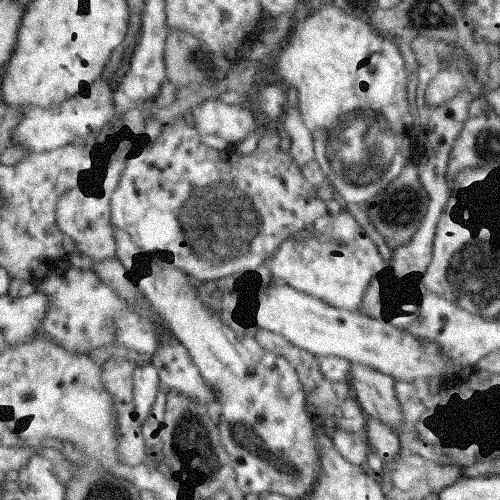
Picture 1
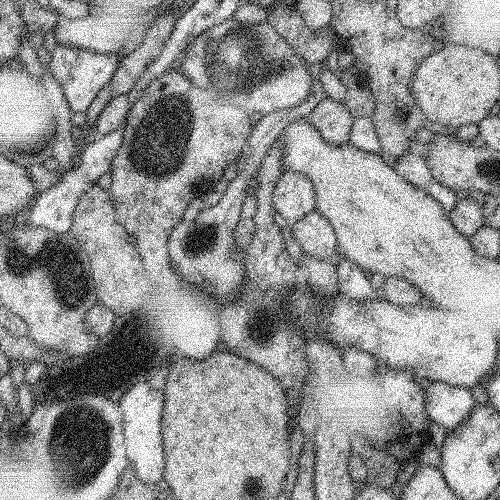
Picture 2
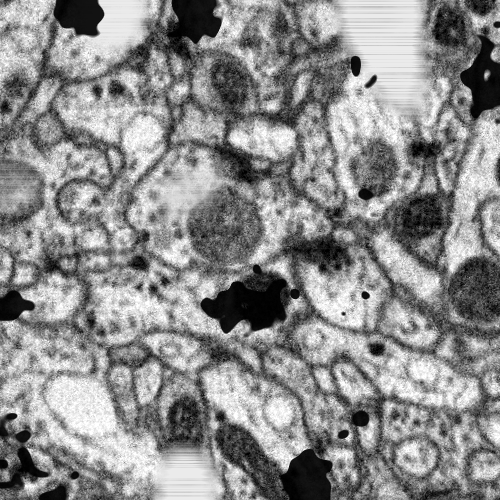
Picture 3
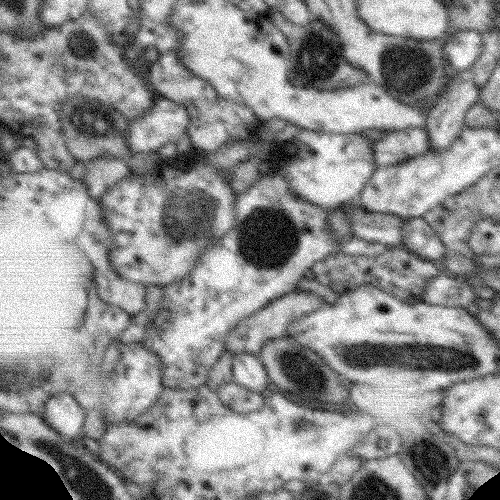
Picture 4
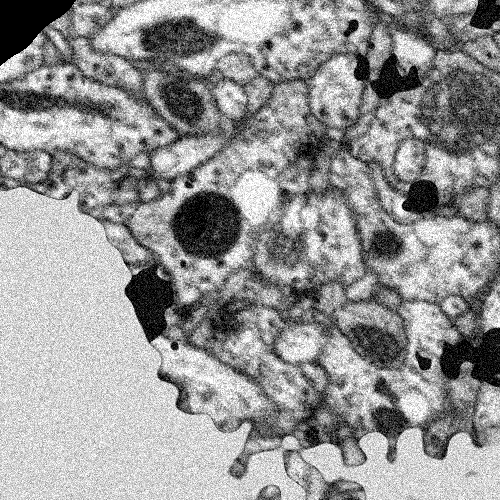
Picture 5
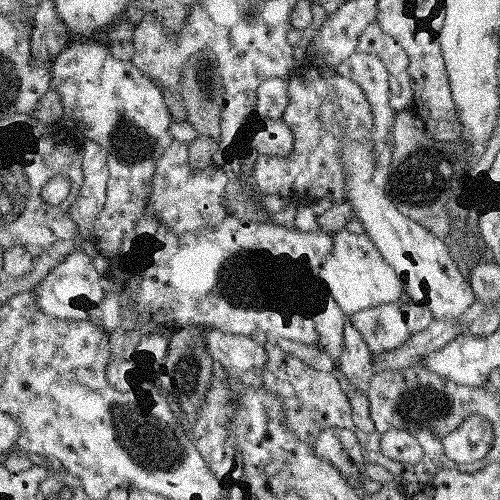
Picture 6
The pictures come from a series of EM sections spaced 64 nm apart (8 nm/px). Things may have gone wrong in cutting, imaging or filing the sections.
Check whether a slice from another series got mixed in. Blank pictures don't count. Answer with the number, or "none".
2

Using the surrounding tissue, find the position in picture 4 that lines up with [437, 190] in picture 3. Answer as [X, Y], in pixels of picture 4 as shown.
[307, 36]

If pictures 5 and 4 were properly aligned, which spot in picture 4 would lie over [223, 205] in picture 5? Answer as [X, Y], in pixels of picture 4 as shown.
[253, 259]

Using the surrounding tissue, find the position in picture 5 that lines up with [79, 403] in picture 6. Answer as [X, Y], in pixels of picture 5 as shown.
[248, 18]

